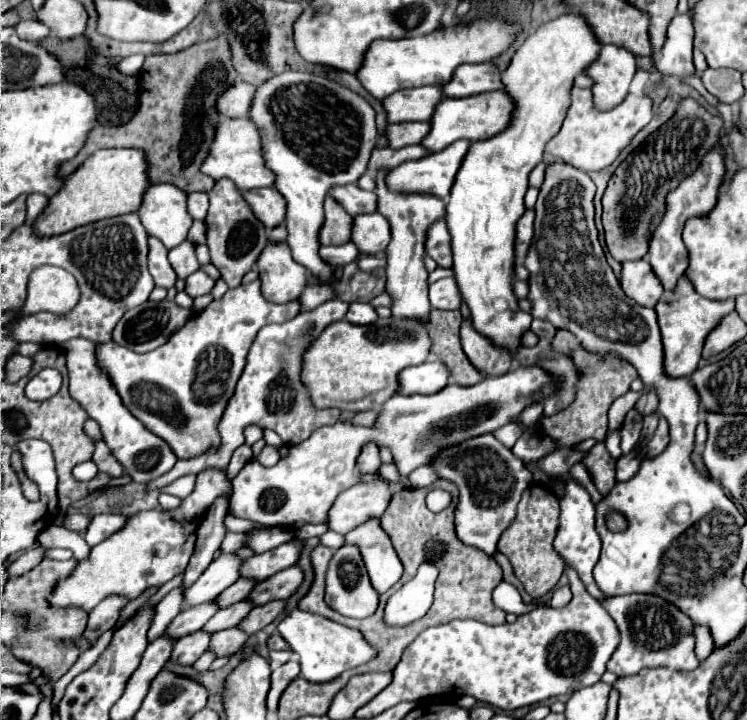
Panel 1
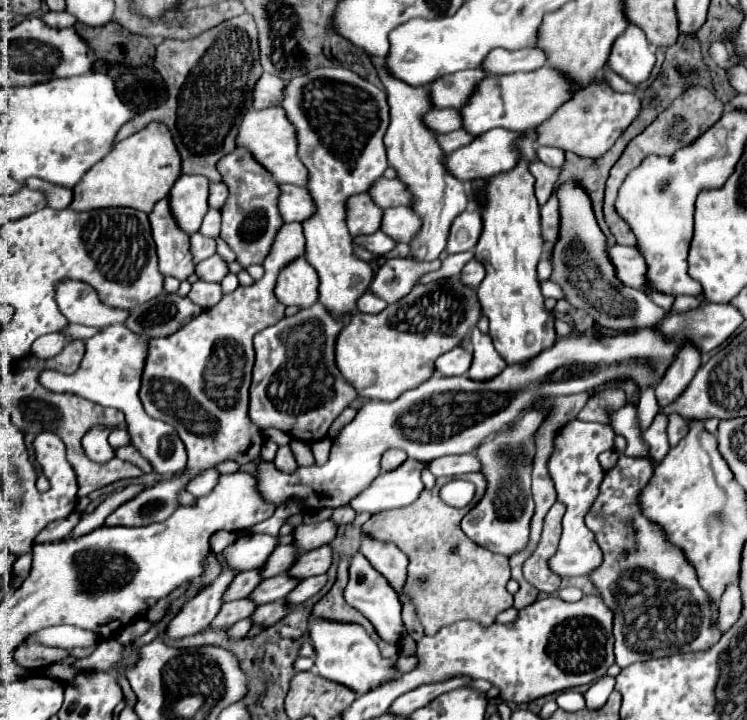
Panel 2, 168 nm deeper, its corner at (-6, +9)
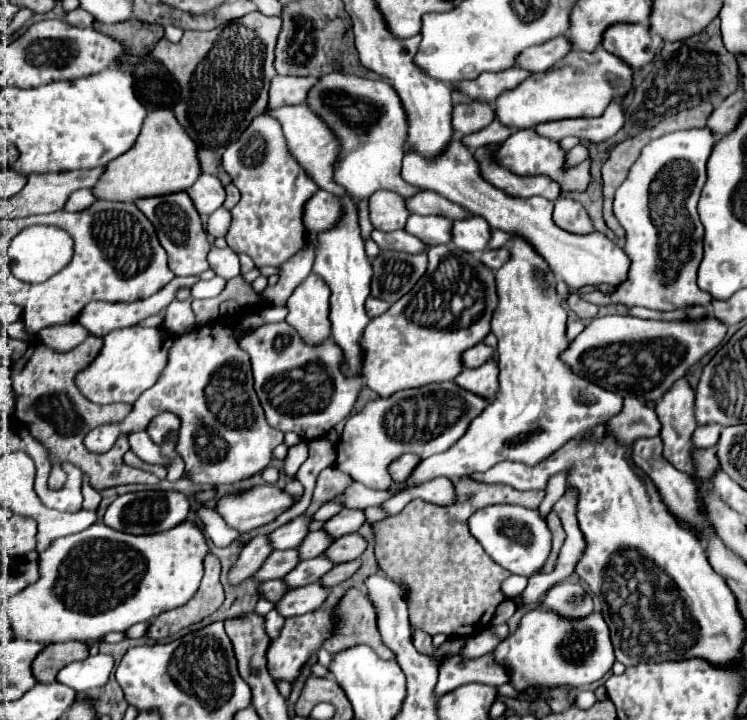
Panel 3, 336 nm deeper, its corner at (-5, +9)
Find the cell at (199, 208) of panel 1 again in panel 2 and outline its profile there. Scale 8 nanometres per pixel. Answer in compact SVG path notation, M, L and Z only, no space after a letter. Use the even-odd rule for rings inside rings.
M221 182L221 184L211 184L211 196L209 196L209 206L211 208L221 208L227 200L227 186Z

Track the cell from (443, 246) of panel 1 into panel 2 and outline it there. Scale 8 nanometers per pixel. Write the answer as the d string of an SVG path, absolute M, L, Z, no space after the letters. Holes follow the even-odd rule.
M465 210L459 214L451 226L449 242L447 242L447 252L457 254L457 252L467 252L475 248L475 242L479 240L479 234L483 230L483 220L477 210Z

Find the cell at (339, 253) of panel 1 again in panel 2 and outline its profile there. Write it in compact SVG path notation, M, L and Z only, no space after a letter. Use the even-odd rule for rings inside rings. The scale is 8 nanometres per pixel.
M381 230L375 232L375 234L369 234L369 236L357 236L355 244L367 248L369 252L373 252L377 256L387 254L387 252L391 252L397 246L397 242L393 238L387 238L387 234L383 234Z

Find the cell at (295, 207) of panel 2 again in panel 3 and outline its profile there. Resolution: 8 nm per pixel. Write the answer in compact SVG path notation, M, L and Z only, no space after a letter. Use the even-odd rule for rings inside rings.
M324 190L312 194L312 198L308 198L304 204L302 224L308 234L318 234L322 230L332 228L338 222L338 218L340 218L338 198Z

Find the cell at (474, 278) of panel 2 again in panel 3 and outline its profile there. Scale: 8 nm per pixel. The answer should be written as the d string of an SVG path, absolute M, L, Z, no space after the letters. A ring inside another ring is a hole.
M498 248L498 250L486 250L484 256L480 258L480 262L494 272L506 262L506 258L508 258L508 248Z

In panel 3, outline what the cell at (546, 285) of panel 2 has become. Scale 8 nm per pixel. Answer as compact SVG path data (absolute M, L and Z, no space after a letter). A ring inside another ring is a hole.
M696 128L666 134L642 148L638 160L628 172L628 178L614 196L614 216L626 230L624 250L632 258L628 282L618 286L610 298L598 292L578 291L582 300L596 306L620 302L652 310L676 310L690 304L708 306L712 302L710 294L696 286L696 270L702 260L704 236L696 204L706 182L706 162L714 144L716 136L710 128ZM670 268L676 268L674 276L670 276Z

